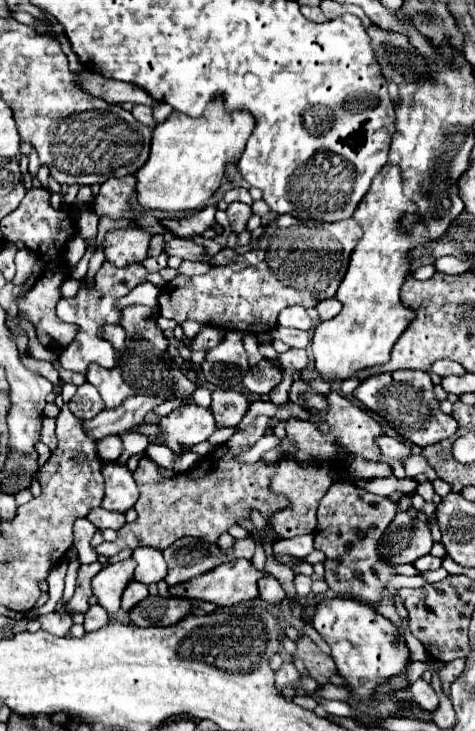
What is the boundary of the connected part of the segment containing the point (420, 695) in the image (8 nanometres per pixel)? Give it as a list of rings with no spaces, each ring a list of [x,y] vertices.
[[[421,677],[406,690],[399,690],[394,693],[394,697],[399,699],[409,698],[429,712],[434,712],[439,705],[437,693],[431,684],[425,682]]]

